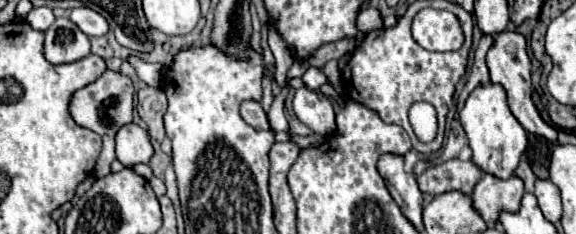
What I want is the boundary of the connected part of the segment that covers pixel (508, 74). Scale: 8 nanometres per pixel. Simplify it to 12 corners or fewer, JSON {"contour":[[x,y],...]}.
{"contour":[[518,31],[496,35],[490,81],[506,91],[510,113],[558,145],[558,131],[532,103],[530,57]]}

